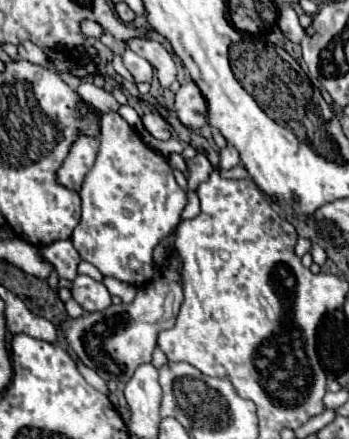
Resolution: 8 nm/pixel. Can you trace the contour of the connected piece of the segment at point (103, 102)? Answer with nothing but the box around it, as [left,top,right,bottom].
[78,79,120,114]

